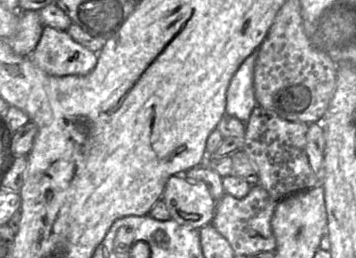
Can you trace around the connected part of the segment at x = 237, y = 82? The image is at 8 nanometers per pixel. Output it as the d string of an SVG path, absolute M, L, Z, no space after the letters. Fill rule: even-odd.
M258 49L253 51L234 73L226 92L225 114L236 117L245 124L258 105L254 93L254 67Z

